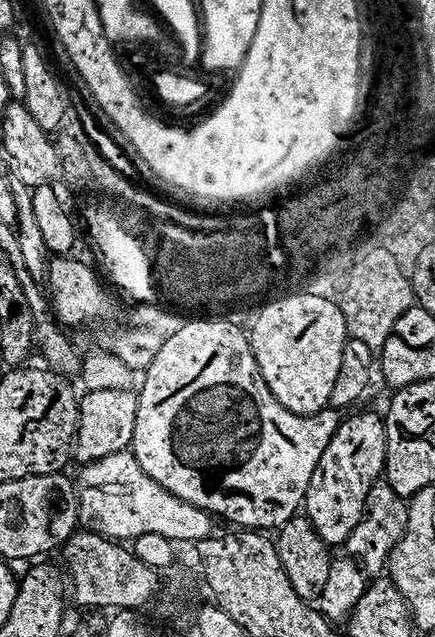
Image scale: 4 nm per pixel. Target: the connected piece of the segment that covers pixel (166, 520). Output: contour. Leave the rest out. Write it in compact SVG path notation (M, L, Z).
M131 452L109 455L81 467L81 474L75 478L76 505L81 506L80 524L86 531L100 534L112 540L145 538L154 534L166 538L166 543L190 540L193 543L205 541L215 534L214 515L197 506L179 500L167 488L163 488L135 460Z

